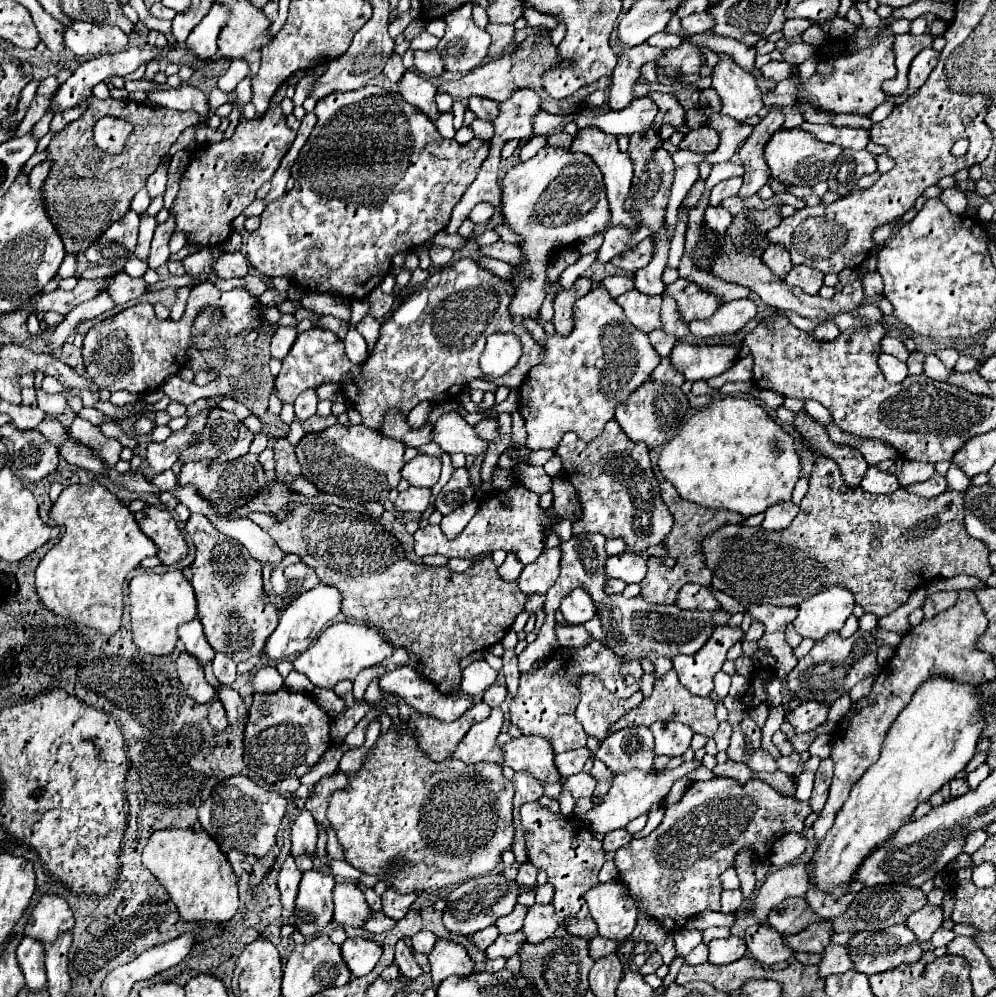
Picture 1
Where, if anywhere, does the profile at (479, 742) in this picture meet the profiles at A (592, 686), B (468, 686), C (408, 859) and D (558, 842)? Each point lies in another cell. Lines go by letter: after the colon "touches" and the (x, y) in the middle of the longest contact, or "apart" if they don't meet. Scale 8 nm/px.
A: apart
B: apart
C: touches (474, 762)
D: apart

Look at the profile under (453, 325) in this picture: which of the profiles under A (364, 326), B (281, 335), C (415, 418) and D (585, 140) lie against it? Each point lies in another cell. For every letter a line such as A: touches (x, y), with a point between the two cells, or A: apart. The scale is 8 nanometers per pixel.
A: touches (377, 339)
B: touches (291, 347)
C: touches (420, 402)
D: apart

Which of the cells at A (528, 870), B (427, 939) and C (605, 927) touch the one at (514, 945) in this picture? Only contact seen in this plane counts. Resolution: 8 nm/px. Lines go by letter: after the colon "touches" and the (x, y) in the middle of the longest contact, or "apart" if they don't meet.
A: apart
B: apart
C: apart

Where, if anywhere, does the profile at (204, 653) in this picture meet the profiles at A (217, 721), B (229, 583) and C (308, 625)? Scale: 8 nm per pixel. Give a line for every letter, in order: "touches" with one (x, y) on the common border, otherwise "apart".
A: apart
B: touches (205, 635)
C: apart

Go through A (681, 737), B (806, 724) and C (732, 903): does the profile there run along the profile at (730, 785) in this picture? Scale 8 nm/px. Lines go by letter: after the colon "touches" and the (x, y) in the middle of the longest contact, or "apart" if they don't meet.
A: apart
B: apart
C: touches (720, 900)

